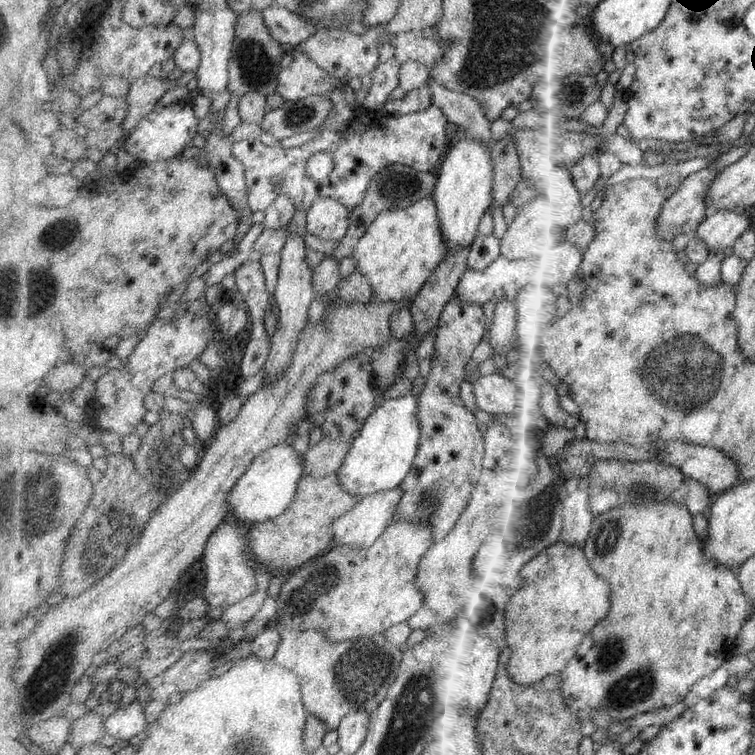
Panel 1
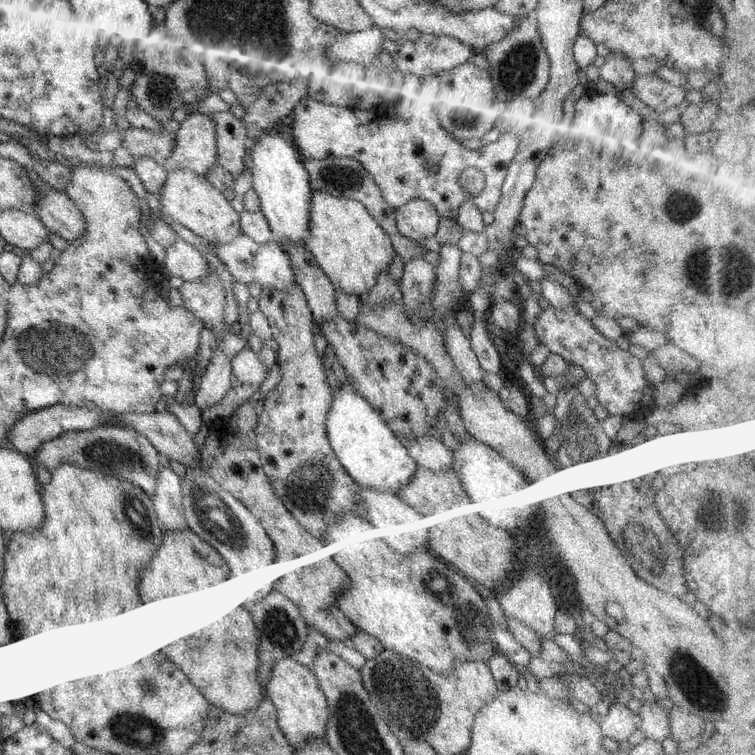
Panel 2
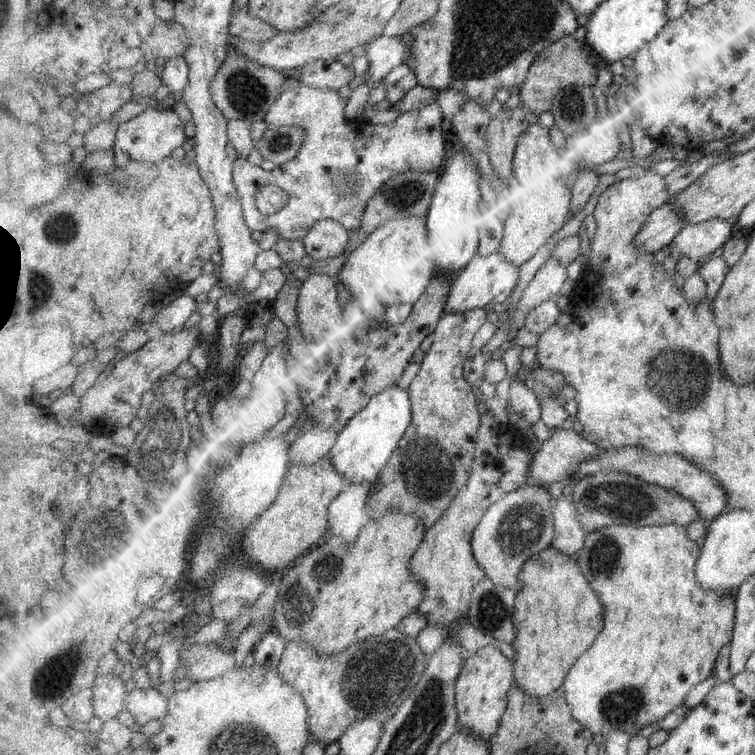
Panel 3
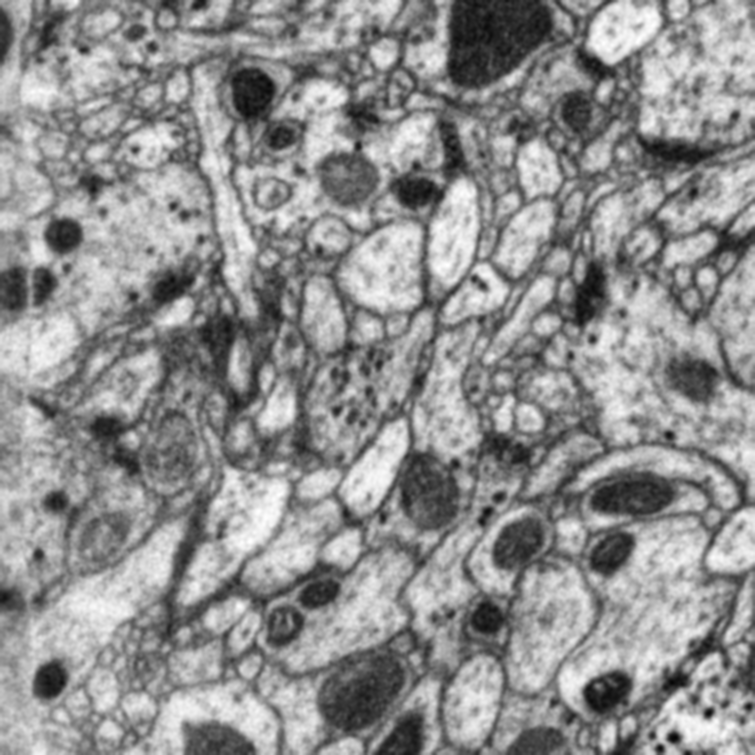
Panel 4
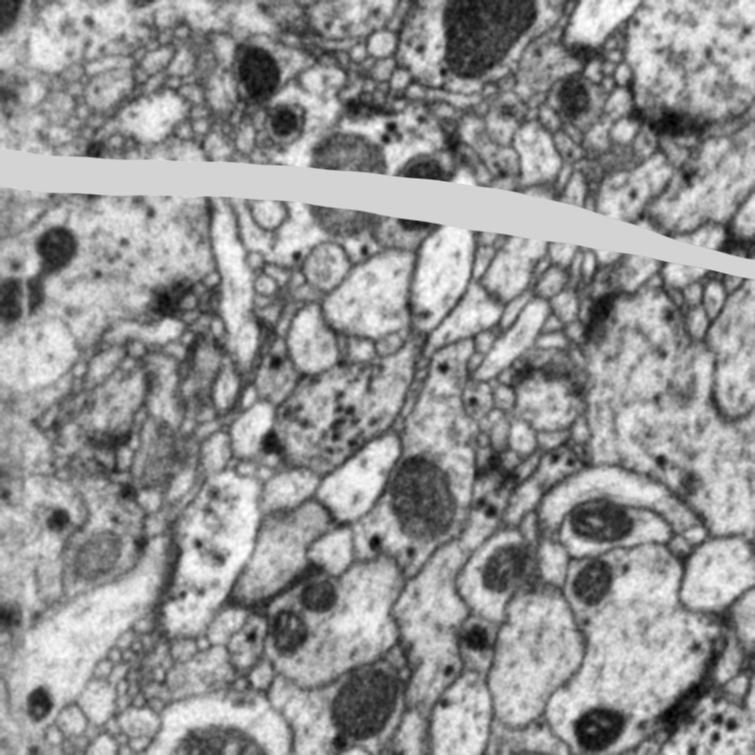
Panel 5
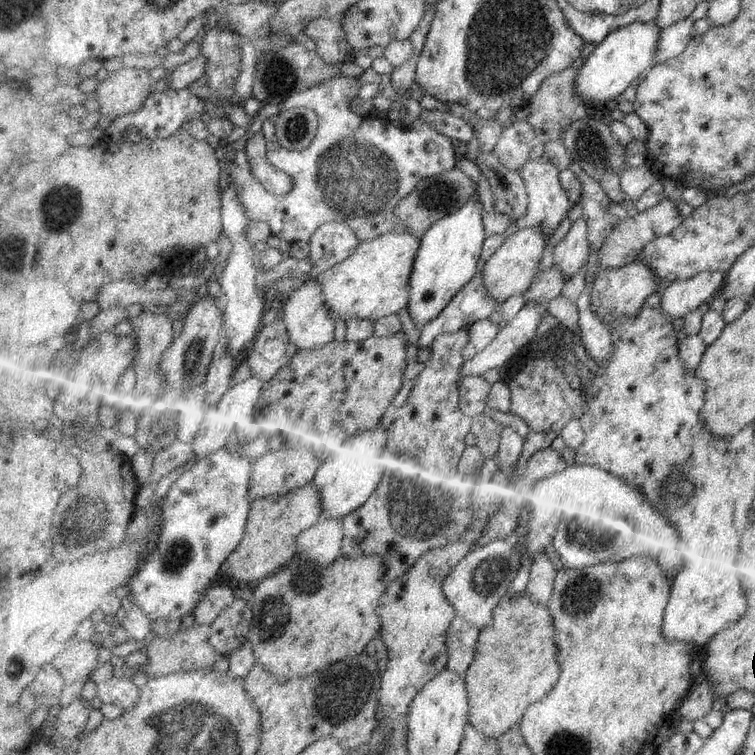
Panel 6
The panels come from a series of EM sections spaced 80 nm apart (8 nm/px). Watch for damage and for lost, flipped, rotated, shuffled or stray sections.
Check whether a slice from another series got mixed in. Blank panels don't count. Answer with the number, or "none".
none

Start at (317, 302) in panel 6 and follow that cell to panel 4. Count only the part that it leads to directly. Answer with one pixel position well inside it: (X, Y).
(325, 325)

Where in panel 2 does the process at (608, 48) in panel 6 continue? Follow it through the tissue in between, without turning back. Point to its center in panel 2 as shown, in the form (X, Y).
(118, 18)

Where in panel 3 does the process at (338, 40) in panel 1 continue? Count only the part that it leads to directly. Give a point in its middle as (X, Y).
(329, 74)

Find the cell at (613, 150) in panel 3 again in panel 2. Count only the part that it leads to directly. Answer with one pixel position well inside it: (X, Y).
(156, 145)

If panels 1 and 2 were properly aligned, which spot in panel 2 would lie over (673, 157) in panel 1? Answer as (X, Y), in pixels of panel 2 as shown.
(55, 148)

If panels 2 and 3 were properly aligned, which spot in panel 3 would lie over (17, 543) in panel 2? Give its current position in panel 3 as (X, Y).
(725, 587)

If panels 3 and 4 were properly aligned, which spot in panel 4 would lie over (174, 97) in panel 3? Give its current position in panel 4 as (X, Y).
(177, 104)

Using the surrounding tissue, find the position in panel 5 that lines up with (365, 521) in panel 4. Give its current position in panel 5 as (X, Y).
(354, 520)

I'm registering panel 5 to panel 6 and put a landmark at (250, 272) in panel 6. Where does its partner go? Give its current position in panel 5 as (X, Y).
(246, 303)

